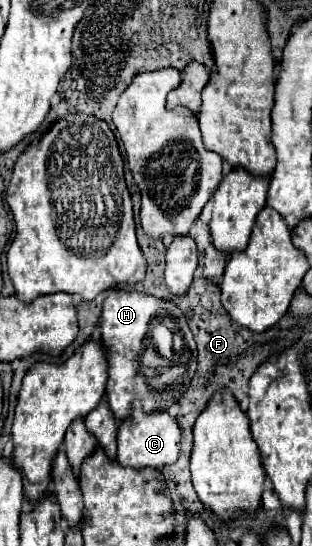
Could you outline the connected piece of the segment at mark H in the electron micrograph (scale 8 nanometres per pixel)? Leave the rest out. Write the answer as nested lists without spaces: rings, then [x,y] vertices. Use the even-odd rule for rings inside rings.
[[[116,289],[112,291],[106,301],[104,301],[104,309],[102,309],[102,317],[100,317],[100,325],[102,325],[102,343],[106,345],[108,351],[108,383],[106,383],[106,397],[110,403],[110,409],[114,413],[116,419],[126,419],[130,417],[130,403],[138,397],[142,401],[144,411],[158,411],[158,409],[168,409],[174,399],[176,399],[176,391],[170,387],[164,389],[154,389],[148,385],[146,377],[142,373],[138,373],[138,357],[142,355],[142,351],[146,349],[146,337],[148,337],[148,327],[152,323],[152,319],[158,317],[158,313],[170,313],[172,317],[178,317],[180,321],[184,319],[180,307],[172,301],[166,299],[158,299],[154,295],[148,293],[140,293],[140,291],[124,291],[124,289]]]

